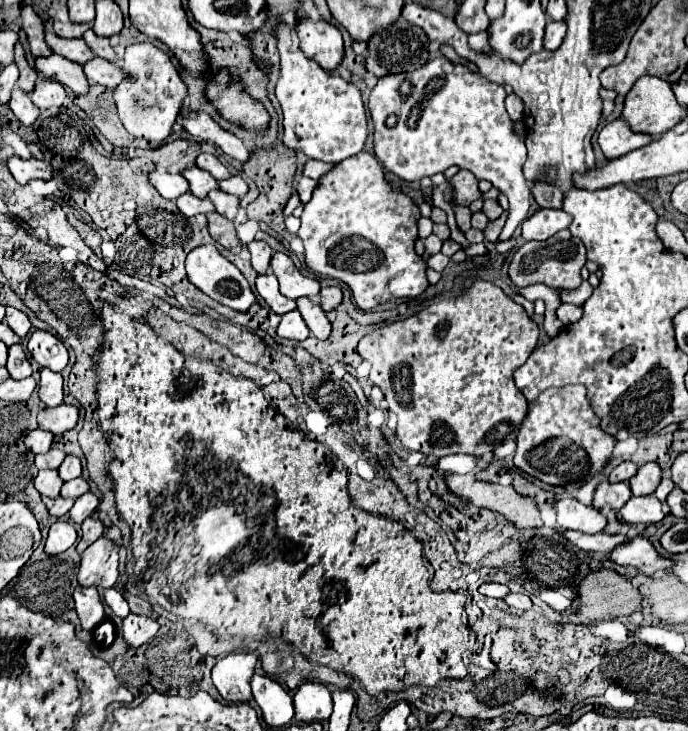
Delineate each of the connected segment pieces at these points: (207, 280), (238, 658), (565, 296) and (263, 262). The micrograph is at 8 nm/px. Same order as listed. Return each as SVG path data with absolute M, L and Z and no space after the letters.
M202 245L188 253L186 257L186 273L190 283L194 283L202 293L212 297L214 301L234 309L234 311L248 311L256 303L256 295L252 293L246 277L240 273L236 265L232 265L228 259L224 259L214 245Z
M230 653L222 657L212 669L212 681L218 693L232 703L246 703L252 699L250 679L254 675L254 653Z
M582 281L582 285L574 291L558 291L562 303L572 303L572 305L582 305L590 295L592 295L592 285L588 281Z
M252 241L252 243L248 243L248 249L250 249L250 253L252 253L252 267L254 267L260 275L264 275L264 273L268 271L268 267L270 267L270 259L272 259L274 251L272 251L270 245L264 243L264 241Z

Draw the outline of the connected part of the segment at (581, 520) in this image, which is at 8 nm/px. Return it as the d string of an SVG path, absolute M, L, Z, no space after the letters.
M566 497L566 499L556 501L556 515L558 515L560 527L582 531L588 535L602 533L606 527L606 517L598 509L586 507L574 497Z

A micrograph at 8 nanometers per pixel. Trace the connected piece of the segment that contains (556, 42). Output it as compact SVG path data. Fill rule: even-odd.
M548 21L544 31L544 49L554 51L560 47L566 35L566 23L564 21Z

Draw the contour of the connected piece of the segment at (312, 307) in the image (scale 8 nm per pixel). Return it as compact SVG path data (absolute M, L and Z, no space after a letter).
M304 297L298 299L296 303L298 303L298 311L302 313L302 317L304 317L310 333L314 337L322 339L322 341L328 339L330 337L330 331L332 331L332 325L330 325L326 313L322 311L322 307L318 303L310 301L310 299L304 299Z

